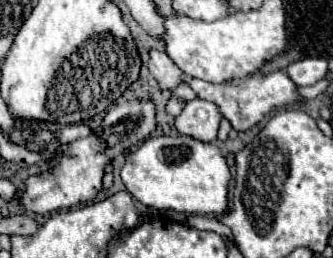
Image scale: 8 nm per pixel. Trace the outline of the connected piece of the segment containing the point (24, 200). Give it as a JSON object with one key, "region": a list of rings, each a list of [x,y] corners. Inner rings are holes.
{"region":[[[149,97],[115,105],[113,111],[105,115],[105,121],[97,131],[91,131],[91,135],[67,145],[67,149],[57,157],[55,167],[49,167],[39,175],[29,175],[23,181],[21,195],[17,197],[19,207],[25,213],[47,215],[63,207],[73,207],[79,203],[93,201],[93,197],[101,189],[105,163],[111,161],[117,153],[123,153],[127,145],[137,145],[139,141],[143,143],[145,135],[149,135],[153,129],[155,129],[155,107]]]}

